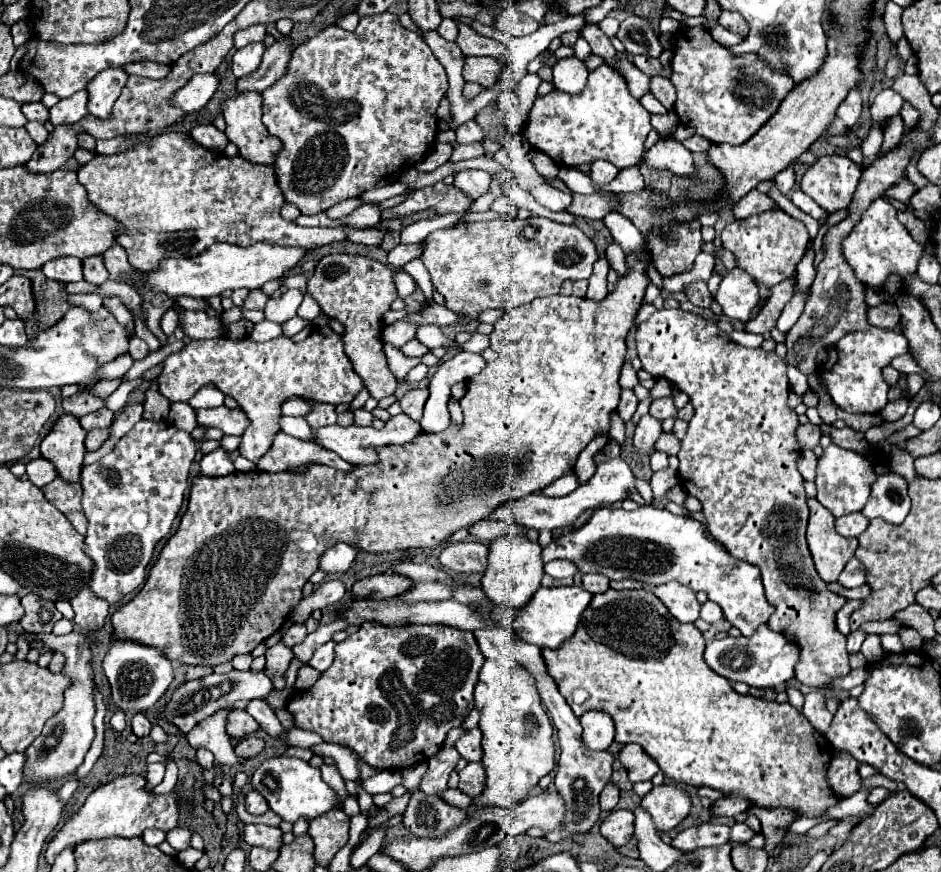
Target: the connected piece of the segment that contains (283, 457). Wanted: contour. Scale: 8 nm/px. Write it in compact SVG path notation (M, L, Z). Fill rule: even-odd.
M283 432L275 434L275 440L269 452L257 462L257 468L263 472L281 472L293 470L305 464L325 464L341 470L351 470L351 464L345 462L331 450L325 450L313 442L303 442L299 438L287 436Z

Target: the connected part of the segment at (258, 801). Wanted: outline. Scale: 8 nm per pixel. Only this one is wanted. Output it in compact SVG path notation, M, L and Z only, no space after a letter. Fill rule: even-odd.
M251 790L247 794L247 798L245 798L245 808L247 808L249 814L257 816L257 814L265 814L269 810L269 804L267 804L267 800L257 790Z

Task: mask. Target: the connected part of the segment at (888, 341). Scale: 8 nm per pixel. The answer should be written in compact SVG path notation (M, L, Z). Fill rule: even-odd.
M869 328L851 332L829 348L829 360L819 366L819 374L827 384L833 402L851 414L877 414L887 404L889 386L883 382L881 368L887 366L895 356L907 354L909 346L903 334L883 328Z

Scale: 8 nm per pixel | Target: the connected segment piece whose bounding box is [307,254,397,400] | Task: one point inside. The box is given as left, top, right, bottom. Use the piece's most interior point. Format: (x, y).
(356, 290)

